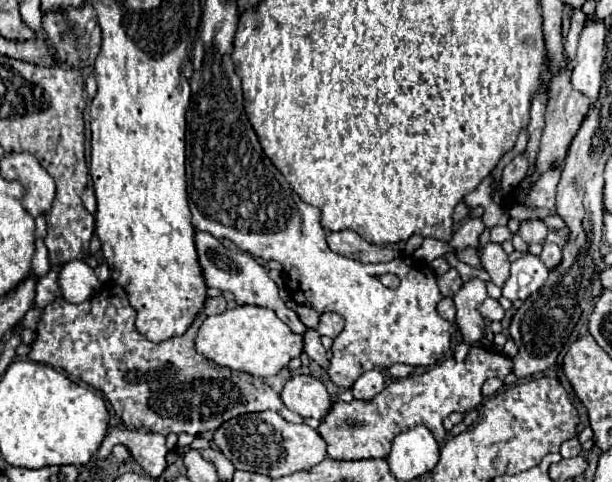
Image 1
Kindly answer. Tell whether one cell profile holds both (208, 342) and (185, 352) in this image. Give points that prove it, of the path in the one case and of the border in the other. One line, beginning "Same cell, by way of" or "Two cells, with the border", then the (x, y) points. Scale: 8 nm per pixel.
Two cells, with the border (213, 315), (205, 318), (199, 326), (194, 345), (195, 350), (205, 356), (207, 360), (212, 360), (215, 364), (223, 366)

